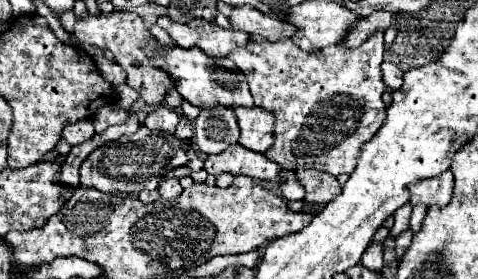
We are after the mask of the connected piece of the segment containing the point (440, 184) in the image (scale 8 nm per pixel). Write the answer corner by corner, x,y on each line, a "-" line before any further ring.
445,171
437,177
429,177
425,181
419,181
415,185
411,185
409,191
411,191
409,203
413,207
419,203
423,203
427,207
431,207
431,205
445,207
445,205
449,205
451,193
453,193
453,173

